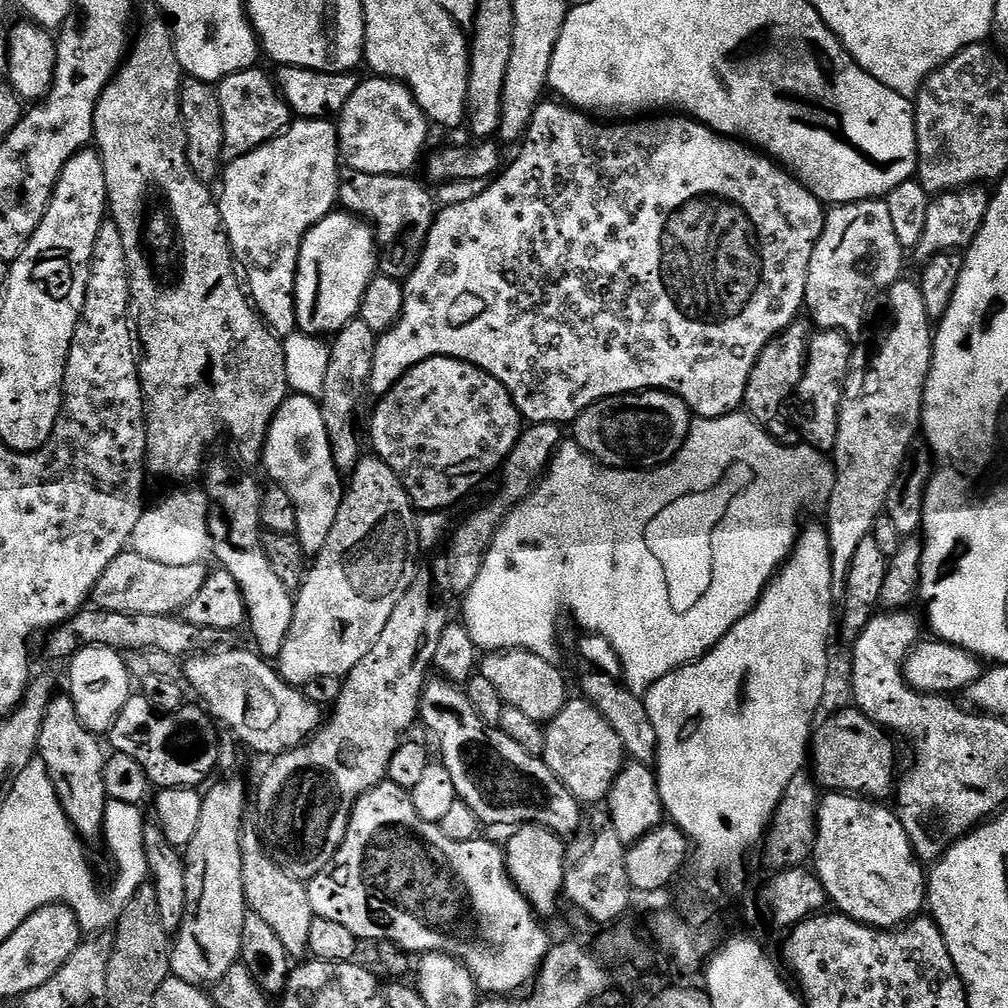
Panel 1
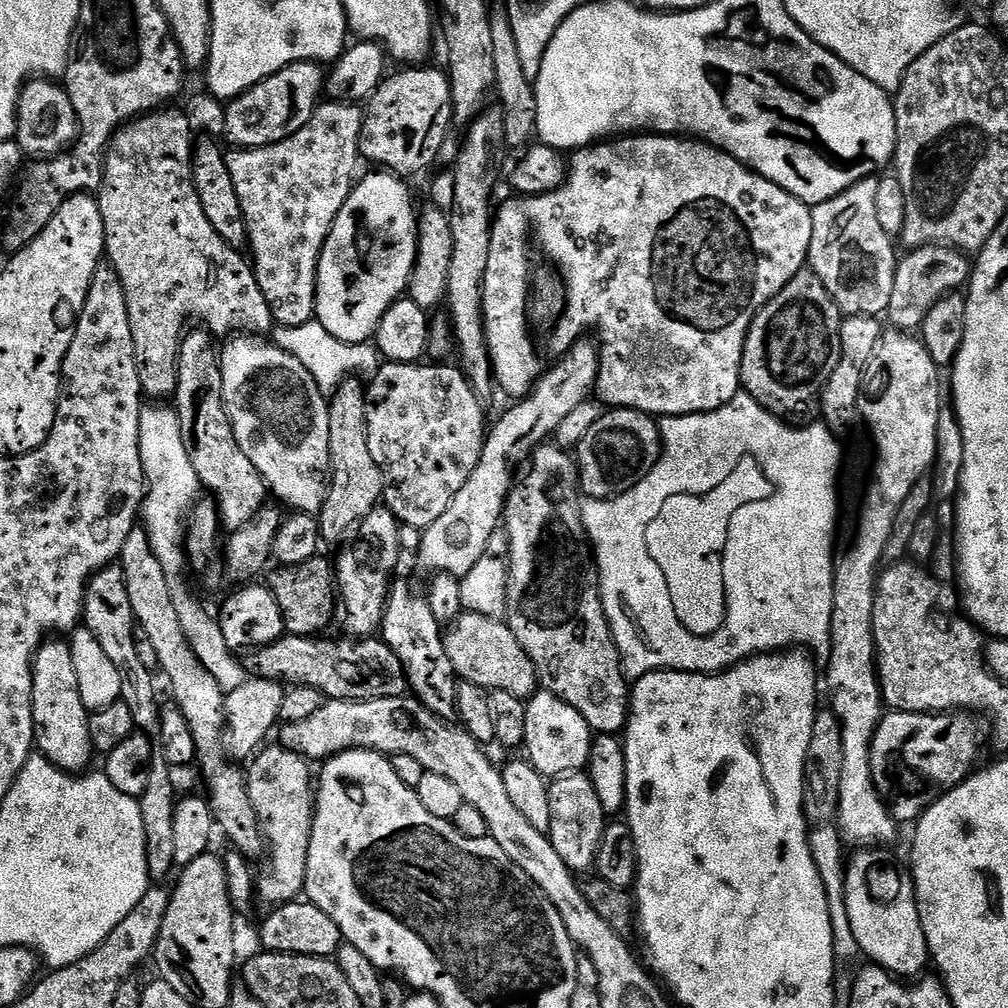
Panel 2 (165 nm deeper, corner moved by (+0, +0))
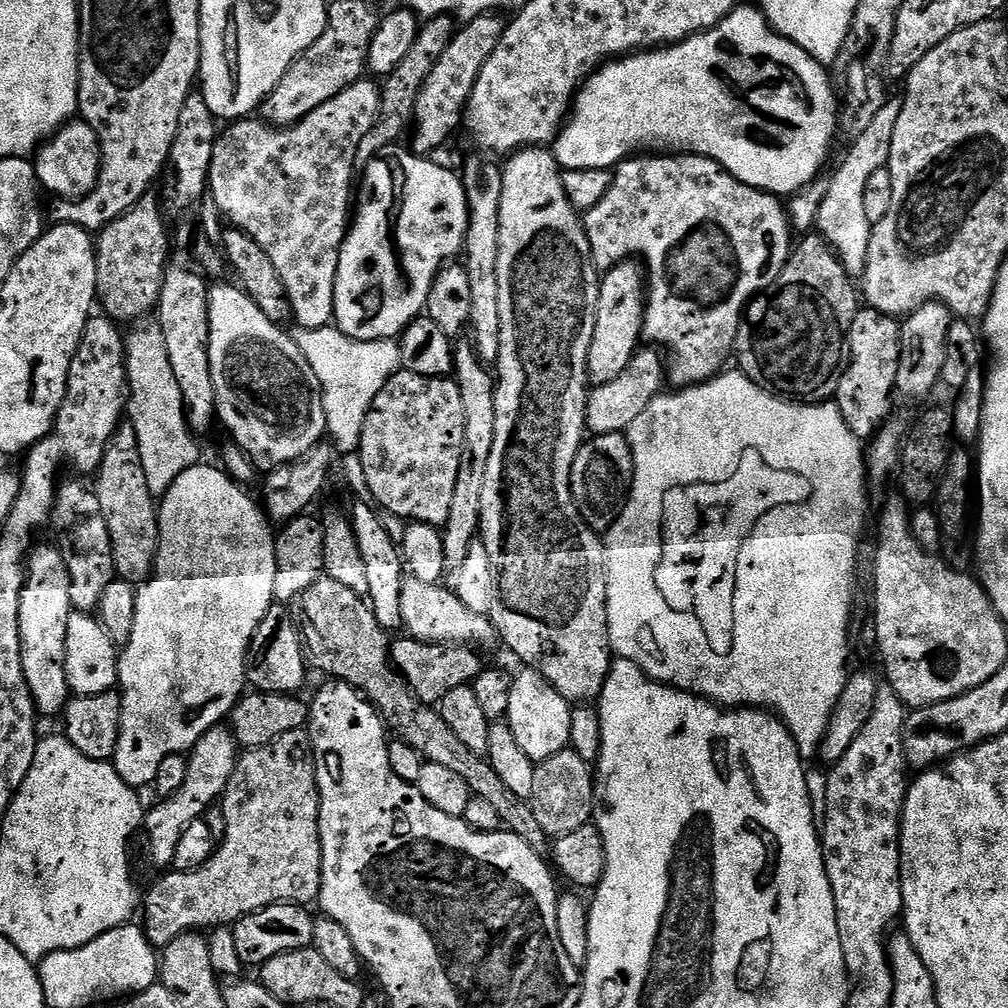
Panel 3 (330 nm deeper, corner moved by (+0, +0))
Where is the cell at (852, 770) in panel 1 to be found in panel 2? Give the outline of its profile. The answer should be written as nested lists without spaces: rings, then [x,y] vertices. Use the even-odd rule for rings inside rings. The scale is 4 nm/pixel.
[[[888,710],[881,718],[874,734],[874,742],[870,746],[872,781],[895,820],[915,822],[920,819],[924,809],[931,806],[938,797],[945,796],[950,789],[957,788],[968,779],[977,767],[976,759],[980,756],[980,747],[983,744],[986,744],[986,728],[979,715],[963,710],[933,713]]]

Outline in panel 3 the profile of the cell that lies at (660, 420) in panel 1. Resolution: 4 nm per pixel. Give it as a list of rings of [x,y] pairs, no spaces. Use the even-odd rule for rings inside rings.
[[[625,433],[592,436],[581,443],[572,463],[572,497],[584,521],[598,534],[607,533],[620,516],[626,493],[636,475],[634,444]]]

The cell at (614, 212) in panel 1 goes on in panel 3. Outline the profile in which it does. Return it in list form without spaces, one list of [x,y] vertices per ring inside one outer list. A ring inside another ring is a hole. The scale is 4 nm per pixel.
[[[636,154],[627,160],[621,160],[616,165],[610,190],[593,208],[583,213],[584,233],[588,236],[592,260],[597,269],[607,270],[615,264],[623,264],[629,258],[639,258],[642,261],[643,267],[646,269],[646,303],[642,336],[647,343],[648,340],[652,343],[649,345],[659,346],[661,349],[669,348],[673,352],[672,364],[670,360],[666,368],[666,380],[669,385],[672,384],[673,389],[693,388],[695,384],[704,384],[713,376],[720,375],[725,367],[724,359],[730,356],[730,353],[735,349],[736,335],[748,305],[764,289],[771,286],[774,278],[778,278],[778,274],[782,274],[788,257],[792,255],[794,229],[789,209],[785,205],[783,208],[780,204],[783,204],[781,197],[774,196],[770,192],[763,192],[760,188],[739,184],[721,164],[707,160],[704,156],[695,154]]]

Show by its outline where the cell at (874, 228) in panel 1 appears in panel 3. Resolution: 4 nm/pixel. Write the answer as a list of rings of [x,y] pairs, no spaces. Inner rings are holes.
[[[885,99],[882,110],[874,114],[874,122],[870,122],[870,126],[866,126],[866,130],[862,130],[862,134],[858,134],[851,141],[852,149],[849,150],[848,157],[841,162],[840,169],[830,176],[826,198],[822,198],[822,206],[818,210],[815,227],[819,235],[826,238],[826,242],[834,249],[842,266],[853,278],[864,275],[872,237],[872,223],[870,218],[866,218],[862,199],[866,191],[866,181],[869,180],[870,174],[874,174],[874,170],[888,167],[890,142],[894,142],[894,126],[898,122],[899,113],[900,100]]]

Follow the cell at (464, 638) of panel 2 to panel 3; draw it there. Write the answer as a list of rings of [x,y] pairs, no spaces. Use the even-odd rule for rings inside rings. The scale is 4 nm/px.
[[[409,575],[402,586],[403,627],[408,628],[407,635],[413,640],[424,640],[427,644],[466,644],[481,646],[497,639],[495,623],[482,614],[474,614],[466,602],[457,598],[451,587],[440,584],[418,582],[418,578]]]

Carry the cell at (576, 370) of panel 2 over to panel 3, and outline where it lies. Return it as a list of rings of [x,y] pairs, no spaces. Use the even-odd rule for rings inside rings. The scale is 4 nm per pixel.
[[[629,258],[623,264],[615,264],[603,273],[596,307],[594,338],[590,338],[588,355],[588,379],[593,385],[614,382],[614,378],[618,378],[622,370],[630,366],[642,344],[645,303],[646,272],[635,259]]]

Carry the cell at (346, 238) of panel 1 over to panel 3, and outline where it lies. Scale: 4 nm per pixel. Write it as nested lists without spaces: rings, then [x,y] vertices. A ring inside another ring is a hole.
[[[393,146],[383,148],[376,159],[363,165],[364,181],[358,184],[358,199],[354,204],[354,215],[350,220],[350,227],[344,237],[344,245],[340,247],[338,258],[338,274],[334,286],[334,317],[335,327],[345,332],[351,340],[396,340],[400,333],[408,327],[408,323],[421,315],[428,307],[428,295],[434,278],[440,269],[453,258],[461,255],[464,246],[464,235],[468,229],[468,203],[464,193],[464,181],[459,175],[456,176],[448,168],[435,164],[435,159],[425,158],[420,154],[413,154],[407,147]]]

